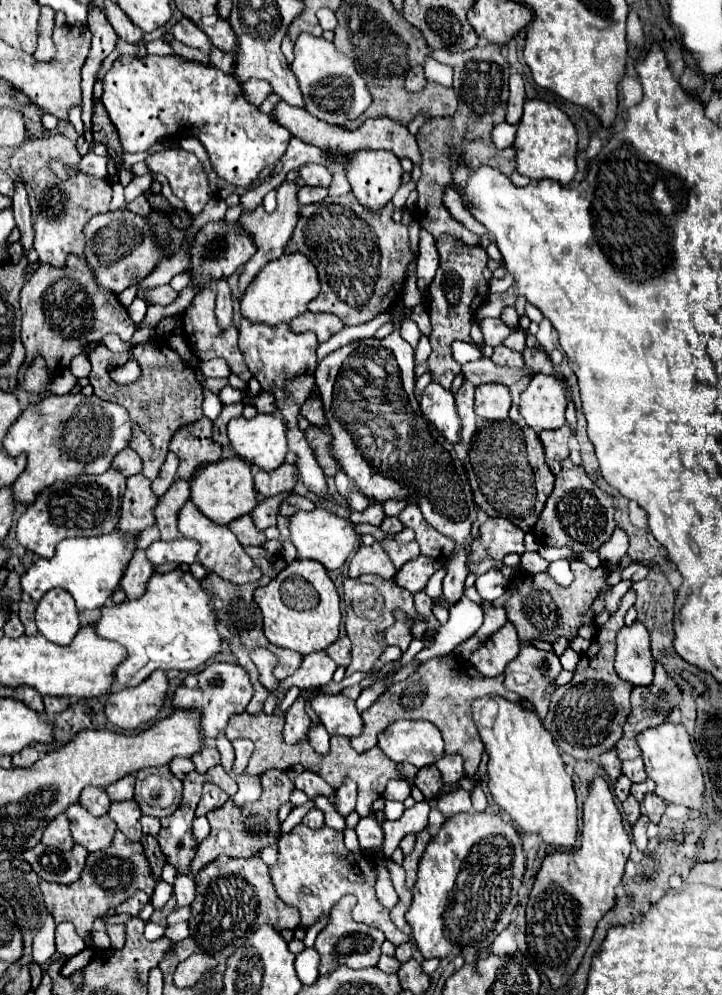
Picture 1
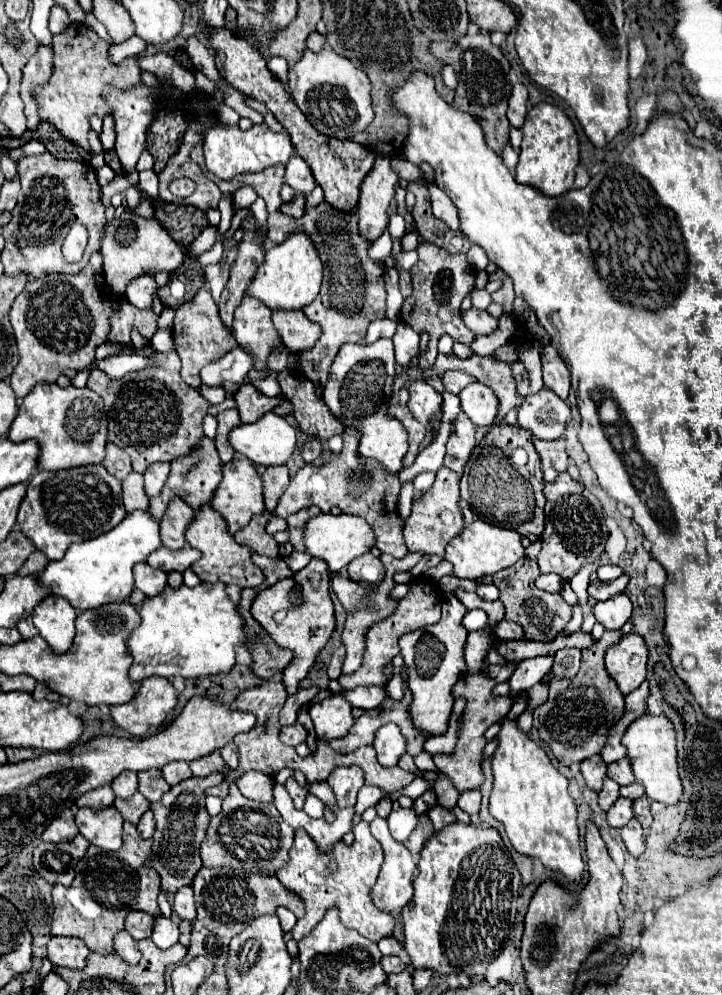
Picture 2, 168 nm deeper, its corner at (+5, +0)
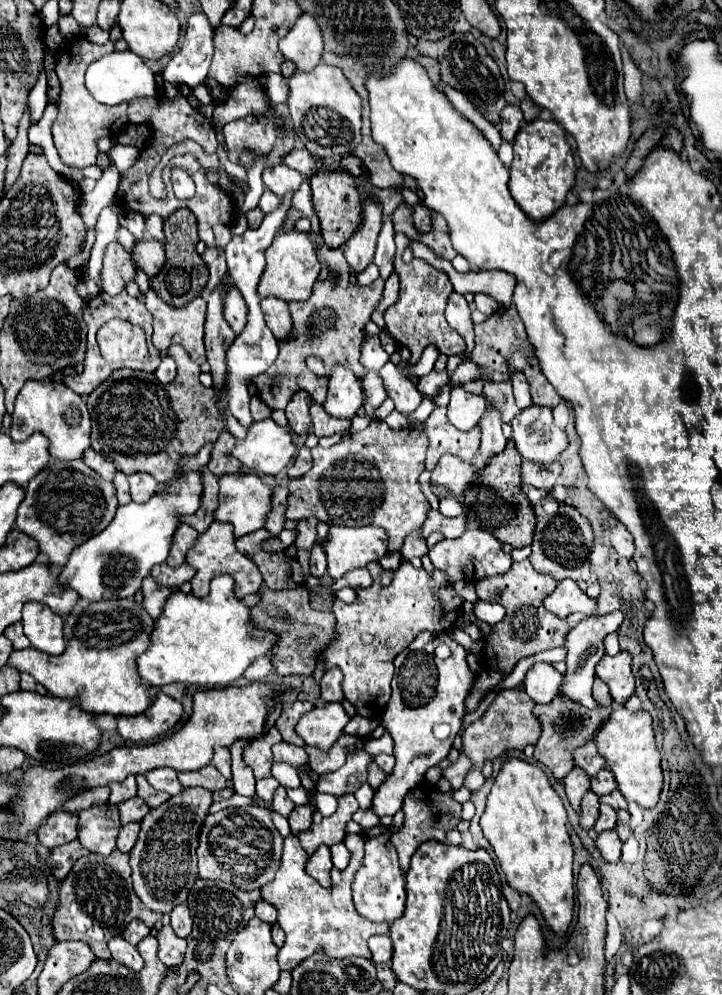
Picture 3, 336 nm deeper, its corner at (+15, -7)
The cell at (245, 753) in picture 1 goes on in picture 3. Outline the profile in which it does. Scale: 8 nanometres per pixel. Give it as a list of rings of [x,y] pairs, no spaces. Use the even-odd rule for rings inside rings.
[[[216,747],[216,749],[214,749],[212,765],[214,765],[226,779],[230,779],[230,751],[228,751],[228,747]]]

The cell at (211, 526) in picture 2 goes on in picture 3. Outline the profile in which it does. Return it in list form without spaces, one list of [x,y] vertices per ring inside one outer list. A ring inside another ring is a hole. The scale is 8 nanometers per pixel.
[[[214,521],[212,527],[198,537],[196,547],[192,547],[192,551],[188,551],[186,563],[196,569],[196,575],[194,575],[194,579],[190,581],[190,583],[192,583],[192,593],[194,593],[196,597],[206,597],[206,595],[210,593],[210,581],[212,581],[214,577],[218,577],[218,575],[224,575],[224,573],[228,573],[228,575],[234,577],[234,581],[236,581],[236,595],[238,595],[240,599],[246,597],[246,595],[250,595],[250,593],[260,591],[260,587],[262,587],[262,583],[264,583],[262,573],[258,571],[256,563],[254,563],[250,557],[238,553],[238,549],[236,549],[234,543],[236,543],[236,537],[234,537],[234,527],[232,527],[232,523]]]

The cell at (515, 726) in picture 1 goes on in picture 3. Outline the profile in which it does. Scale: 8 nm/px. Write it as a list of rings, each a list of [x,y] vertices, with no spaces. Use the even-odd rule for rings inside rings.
[[[510,759],[488,795],[480,827],[496,853],[508,885],[536,901],[546,925],[564,937],[574,915],[572,843],[566,831],[566,809],[546,773],[532,763]]]

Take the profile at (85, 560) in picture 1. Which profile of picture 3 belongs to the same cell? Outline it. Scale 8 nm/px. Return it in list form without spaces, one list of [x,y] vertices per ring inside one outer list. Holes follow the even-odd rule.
[[[204,445],[194,455],[182,455],[180,469],[176,471],[176,479],[170,481],[164,491],[154,493],[146,503],[128,503],[120,505],[112,523],[80,547],[72,551],[66,569],[60,573],[60,585],[74,589],[84,601],[104,601],[104,599],[124,599],[134,597],[140,589],[144,577],[150,575],[154,565],[162,565],[168,557],[172,537],[182,523],[184,515],[194,515],[200,507],[202,497],[202,469],[208,465],[212,453],[212,445]],[[120,557],[120,575],[118,579],[106,579],[104,569],[110,559]]]

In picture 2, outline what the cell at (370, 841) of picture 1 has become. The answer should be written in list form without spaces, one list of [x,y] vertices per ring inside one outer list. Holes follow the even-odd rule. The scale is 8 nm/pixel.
[[[374,818],[370,822],[370,832],[372,836],[382,844],[382,850],[384,850],[384,864],[380,868],[380,874],[378,874],[378,880],[372,888],[372,900],[378,908],[386,910],[386,912],[398,912],[402,910],[410,898],[412,898],[412,878],[414,878],[414,872],[416,872],[416,862],[414,862],[414,856],[406,850],[404,844],[396,842],[392,836],[390,836],[390,830],[388,830],[388,824],[386,820],[382,818]]]

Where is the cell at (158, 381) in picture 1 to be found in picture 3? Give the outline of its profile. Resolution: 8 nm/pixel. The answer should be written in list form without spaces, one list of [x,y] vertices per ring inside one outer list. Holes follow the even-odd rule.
[[[172,345],[168,355],[178,365],[178,375],[172,383],[162,385],[154,375],[134,369],[116,369],[108,381],[88,395],[92,449],[110,459],[118,471],[126,475],[144,471],[158,483],[174,479],[180,455],[196,453],[204,443],[214,443],[224,429],[218,395],[200,383],[200,367],[192,363],[180,345]]]

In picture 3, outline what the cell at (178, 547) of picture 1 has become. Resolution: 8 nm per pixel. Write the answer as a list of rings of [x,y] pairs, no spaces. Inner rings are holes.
[[[166,563],[160,567],[152,569],[152,577],[156,579],[156,583],[164,585],[164,587],[180,587],[182,583],[190,581],[194,577],[196,569],[190,567],[188,563],[180,565],[180,567],[168,567]]]

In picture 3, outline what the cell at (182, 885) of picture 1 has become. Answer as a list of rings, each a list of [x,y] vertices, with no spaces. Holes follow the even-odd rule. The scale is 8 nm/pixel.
[[[178,905],[172,909],[170,913],[170,925],[174,929],[174,933],[182,939],[186,939],[190,935],[190,929],[192,929],[192,919],[190,919],[190,913],[188,913],[188,907],[186,905]]]

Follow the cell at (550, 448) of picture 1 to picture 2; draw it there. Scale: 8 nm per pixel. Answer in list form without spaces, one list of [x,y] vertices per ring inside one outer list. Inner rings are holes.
[[[534,438],[534,448],[540,454],[542,468],[554,468],[556,472],[566,470],[568,454],[566,454],[566,448],[564,448],[564,438],[558,438],[558,440]]]

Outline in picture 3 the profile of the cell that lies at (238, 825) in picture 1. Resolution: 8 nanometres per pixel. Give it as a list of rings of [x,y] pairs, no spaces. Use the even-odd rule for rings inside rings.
[[[226,807],[210,813],[204,821],[198,845],[200,879],[224,881],[242,891],[262,889],[280,869],[282,835],[272,823],[272,813],[266,807]]]

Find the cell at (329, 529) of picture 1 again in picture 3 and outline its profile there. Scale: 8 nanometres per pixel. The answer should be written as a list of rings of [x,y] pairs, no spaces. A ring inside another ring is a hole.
[[[376,525],[330,527],[330,539],[324,551],[328,557],[328,575],[340,579],[352,569],[380,561],[388,551],[388,535]]]

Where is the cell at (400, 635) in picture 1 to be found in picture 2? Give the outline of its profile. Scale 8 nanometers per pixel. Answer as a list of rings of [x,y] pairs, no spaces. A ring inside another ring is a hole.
[[[416,578],[410,582],[410,592],[398,602],[398,608],[384,620],[376,622],[366,636],[366,652],[364,652],[364,660],[362,660],[362,668],[358,668],[358,672],[352,672],[350,676],[340,676],[338,682],[342,688],[352,690],[354,686],[374,686],[374,684],[388,684],[388,678],[384,676],[382,668],[400,654],[400,646],[398,646],[398,638],[404,634],[410,634],[414,630],[426,628],[430,624],[436,624],[440,620],[440,596],[438,596],[438,588],[432,586],[430,580],[426,578]]]

